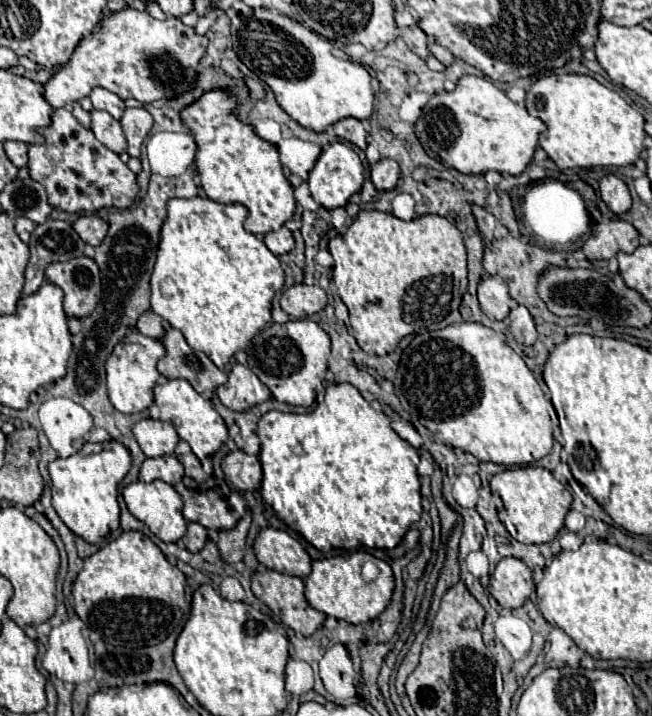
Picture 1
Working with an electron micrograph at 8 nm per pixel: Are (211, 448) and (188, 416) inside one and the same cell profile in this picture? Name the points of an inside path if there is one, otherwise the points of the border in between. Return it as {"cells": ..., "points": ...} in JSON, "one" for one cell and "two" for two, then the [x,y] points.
{"cells":"one","points":[[211,439],[190,416]]}

